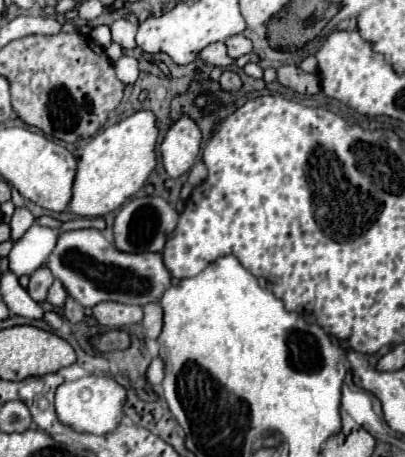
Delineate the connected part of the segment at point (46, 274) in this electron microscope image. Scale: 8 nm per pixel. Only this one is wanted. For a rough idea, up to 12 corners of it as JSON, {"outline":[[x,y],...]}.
{"outline":[[48,267],[30,276],[27,290],[40,303],[54,277]]}

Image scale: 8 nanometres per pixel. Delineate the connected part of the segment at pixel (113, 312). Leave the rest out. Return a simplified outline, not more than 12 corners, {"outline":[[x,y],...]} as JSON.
{"outline":[[104,301],[94,317],[104,327],[126,327],[142,319],[142,307]]}

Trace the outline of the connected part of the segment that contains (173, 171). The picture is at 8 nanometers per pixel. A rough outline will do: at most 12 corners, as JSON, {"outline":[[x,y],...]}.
{"outline":[[192,117],[174,121],[160,143],[170,177],[188,173],[202,133]]}

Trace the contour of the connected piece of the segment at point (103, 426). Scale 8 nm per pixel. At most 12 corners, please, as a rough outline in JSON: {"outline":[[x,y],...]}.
{"outline":[[88,375],[56,389],[56,413],[104,435],[122,421],[126,389]]}

